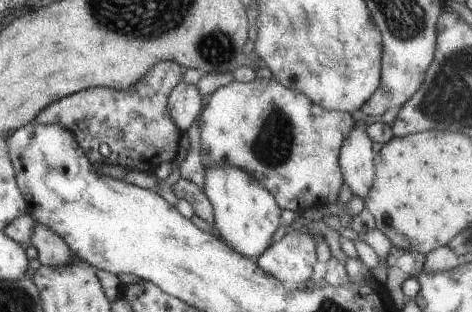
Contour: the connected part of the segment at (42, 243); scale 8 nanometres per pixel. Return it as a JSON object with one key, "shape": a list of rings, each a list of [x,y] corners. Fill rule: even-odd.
{"shape":[[[34,221],[34,231],[30,235],[30,244],[36,247],[37,259],[41,265],[66,267],[78,258],[60,235],[56,235],[54,231],[50,231],[48,227],[42,223],[36,223],[36,221]]]}

